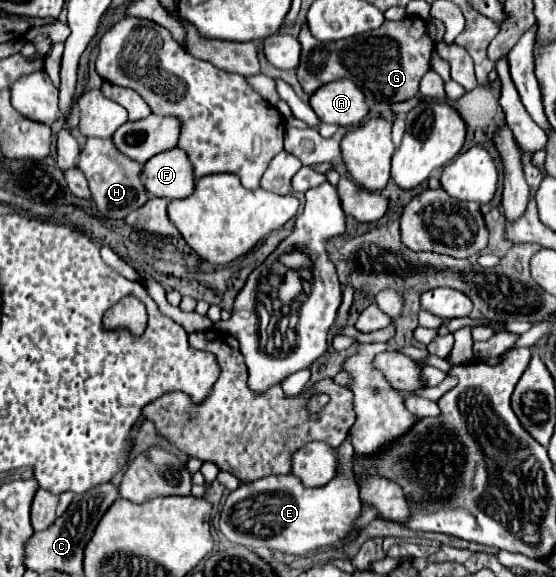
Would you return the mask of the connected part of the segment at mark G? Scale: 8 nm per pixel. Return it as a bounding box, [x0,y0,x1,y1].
[297,17,433,103]

